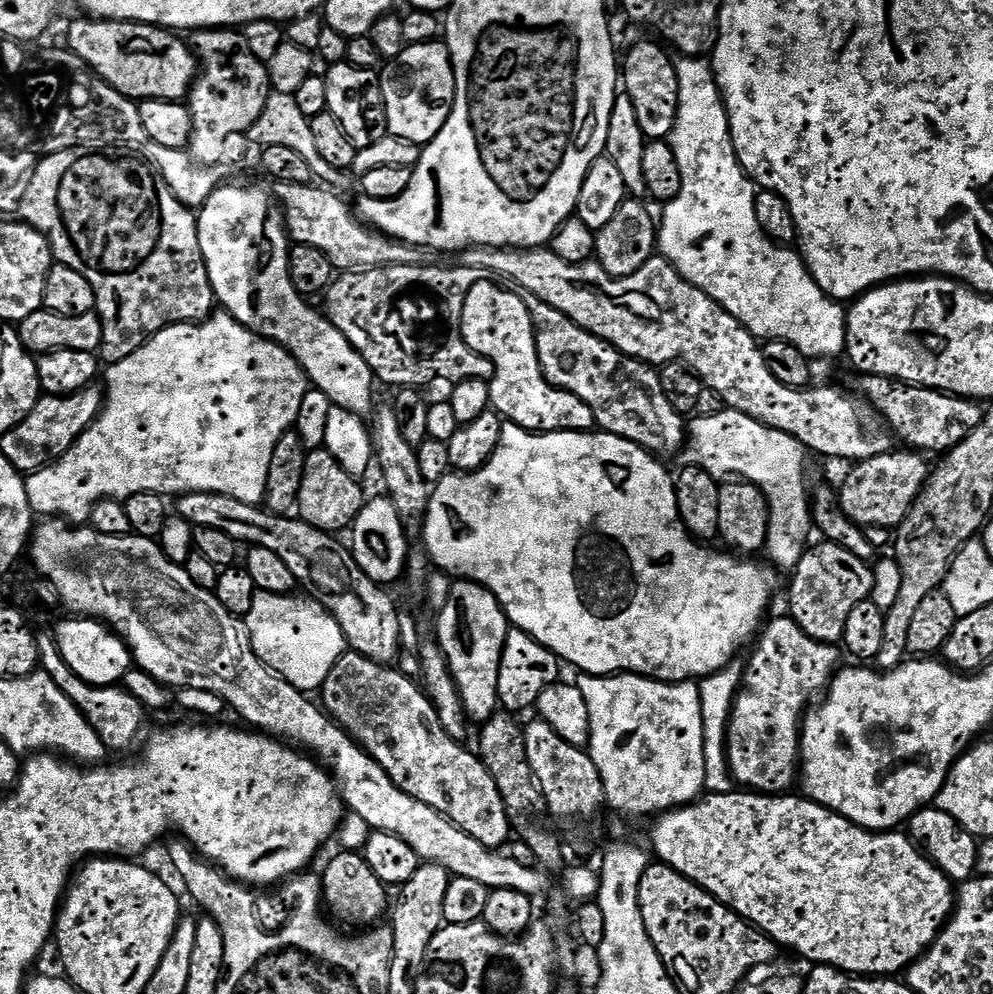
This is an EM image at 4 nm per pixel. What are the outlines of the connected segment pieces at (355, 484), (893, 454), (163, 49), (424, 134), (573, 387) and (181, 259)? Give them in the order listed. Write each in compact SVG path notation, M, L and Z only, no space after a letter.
M311 449L306 458L306 474L302 474L302 490L298 501L298 516L312 527L320 531L340 534L340 531L351 529L352 523L358 518L358 514L363 510L366 503L364 488L357 477L351 476L338 464L338 458L334 462L328 458L328 449Z
M893 450L851 465L844 485L838 488L838 505L856 525L868 527L899 528L911 510L916 496L928 480L930 464L915 450Z
M83 18L68 28L67 47L82 57L101 80L134 101L183 101L192 91L198 75L193 49L179 40L175 31L154 24L133 24L123 20Z
M447 43L410 44L398 58L387 61L380 72L382 98L386 102L386 118L391 135L406 138L421 146L432 141L446 126L456 97L456 75Z
M548 308L546 314L548 321L542 324L538 358L543 368L551 370L547 377L552 384L582 398L603 431L640 444L653 454L676 452L679 448L681 451L685 447L685 417L666 398L659 371L653 365L620 352L558 310Z
M91 147L63 148L60 152L48 152L45 160L37 159L27 177L28 189L24 192L23 219L40 233L48 237L48 245L57 264L65 264L78 270L90 282L96 299L95 313L102 322L102 342L98 346L101 357L105 356L108 364L117 364L122 358L130 358L154 334L158 334L171 324L188 324L208 319L217 307L218 301L208 277L208 267L202 258L202 246L198 242L197 213L188 208L172 193L170 186L147 159L139 160L136 156L111 156L108 150L93 150Z

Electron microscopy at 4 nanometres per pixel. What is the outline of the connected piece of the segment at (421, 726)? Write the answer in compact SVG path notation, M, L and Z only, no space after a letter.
M351 650L334 662L322 689L323 707L329 716L345 729L349 736L386 770L386 774L403 792L412 798L426 802L434 810L454 821L470 838L482 842L482 846L497 850L505 847L508 835L513 835L512 820L508 817L506 802L485 766L475 751L467 752L461 741L450 738L434 710L427 691L415 679L406 677L399 667L380 663L369 656Z

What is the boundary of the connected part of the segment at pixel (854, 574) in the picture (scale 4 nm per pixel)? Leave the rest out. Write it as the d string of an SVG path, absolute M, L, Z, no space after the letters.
M821 542L805 551L804 557L791 573L792 585L788 588L788 608L791 618L814 638L823 644L839 645L844 639L846 622L858 602L872 595L872 569L869 561L842 546Z

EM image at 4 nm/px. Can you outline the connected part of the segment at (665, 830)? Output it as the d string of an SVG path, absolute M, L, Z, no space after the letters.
M736 790L740 792L724 792L721 796L708 796L685 804L682 808L674 808L663 813L655 821L652 828L652 848L656 851L655 859L661 864L669 864L678 874L690 878L700 888L705 888L714 898L718 898L728 907L744 917L749 924L765 932L776 941L777 945L796 948L800 956L805 956L816 966L838 968L842 972L861 978L892 978L912 967L940 937L944 925L952 919L954 911L954 884L938 865L932 863L912 842L911 835L900 830L886 832L869 832L850 822L845 816L839 816L815 804L813 800L792 796L793 794L761 794L755 790Z

